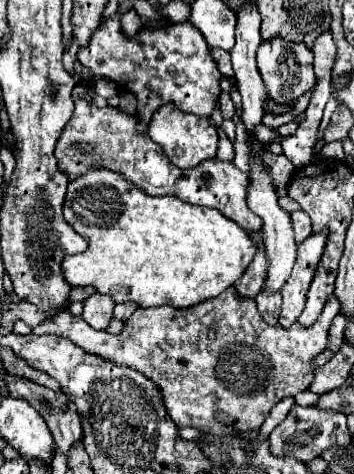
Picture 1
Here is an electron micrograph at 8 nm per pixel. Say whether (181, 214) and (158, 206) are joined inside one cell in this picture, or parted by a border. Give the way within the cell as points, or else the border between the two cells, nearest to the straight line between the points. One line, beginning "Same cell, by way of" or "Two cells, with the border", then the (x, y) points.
Same cell, by way of (170, 211)

